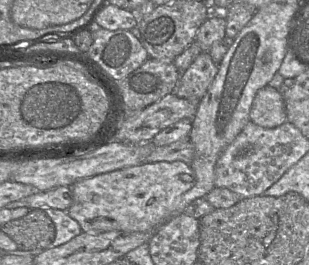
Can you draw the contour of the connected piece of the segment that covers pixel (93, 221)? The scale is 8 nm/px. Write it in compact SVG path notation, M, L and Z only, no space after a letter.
M183 161L143 163L81 179L71 186L73 203L67 209L83 232L119 230L155 232L175 215L175 201L195 184L195 173Z

